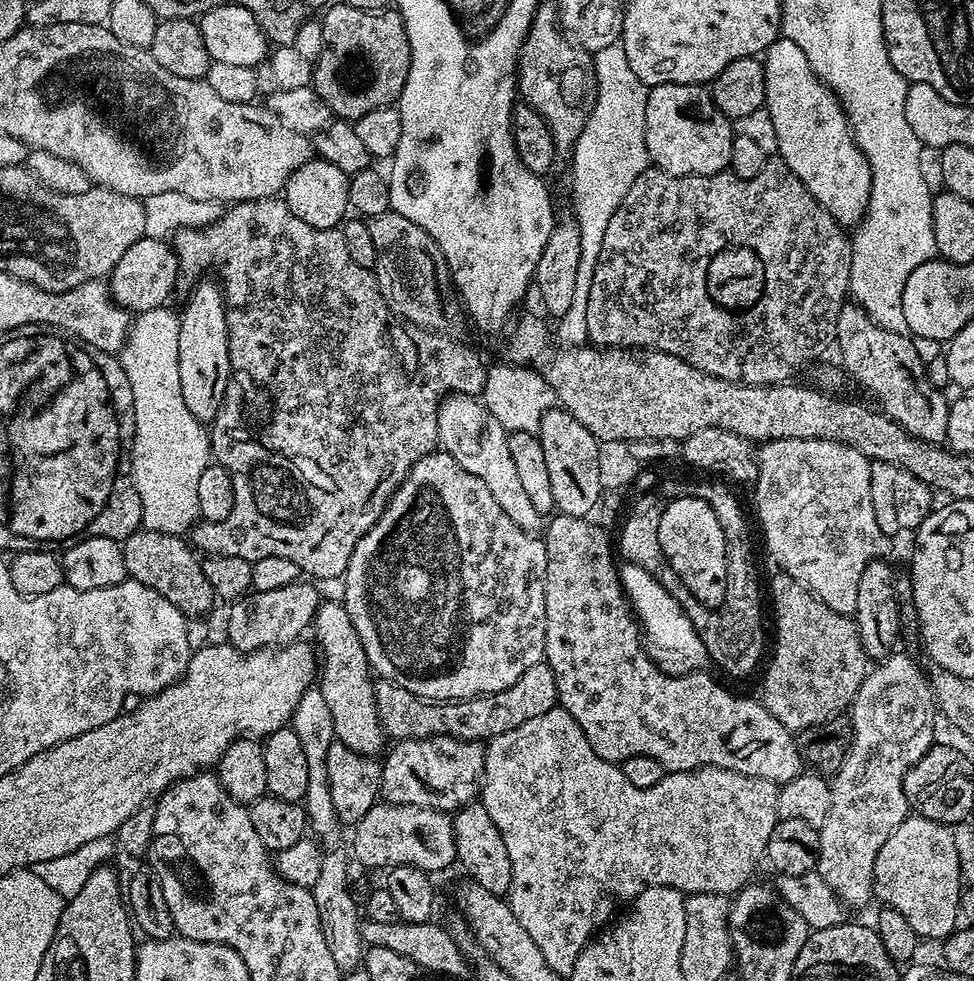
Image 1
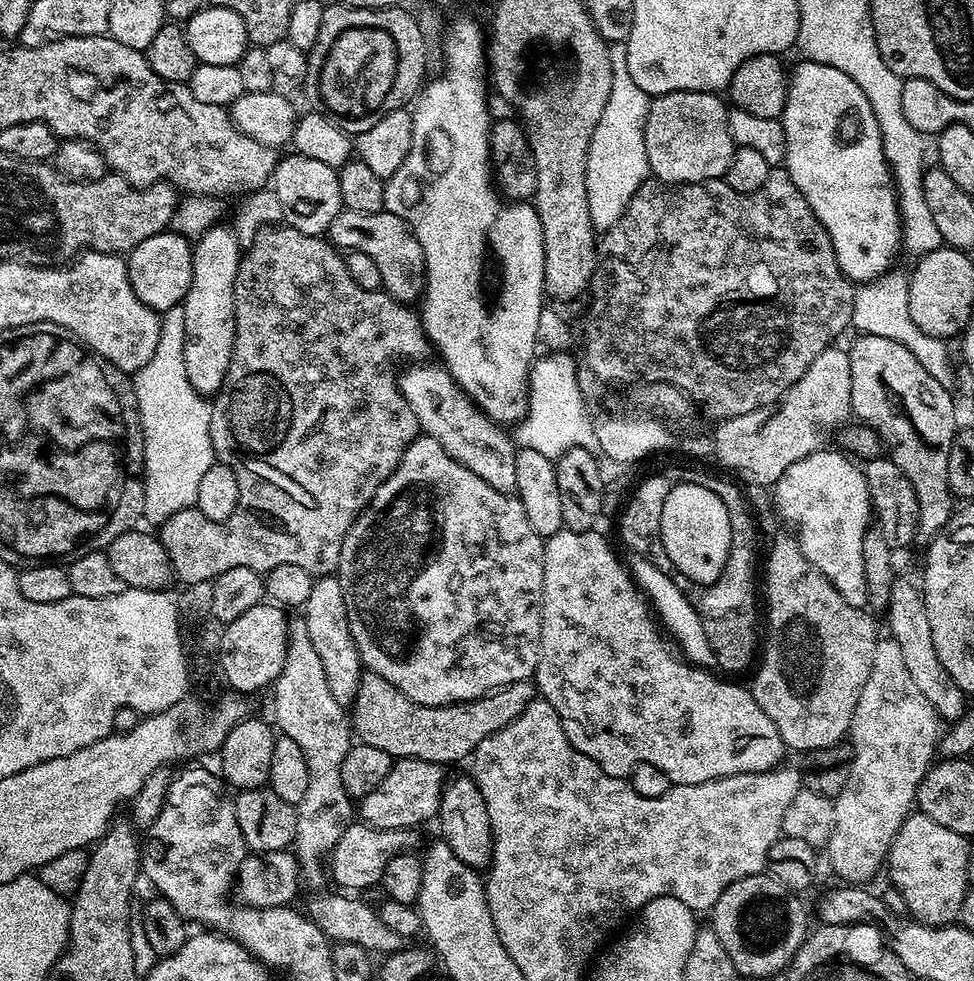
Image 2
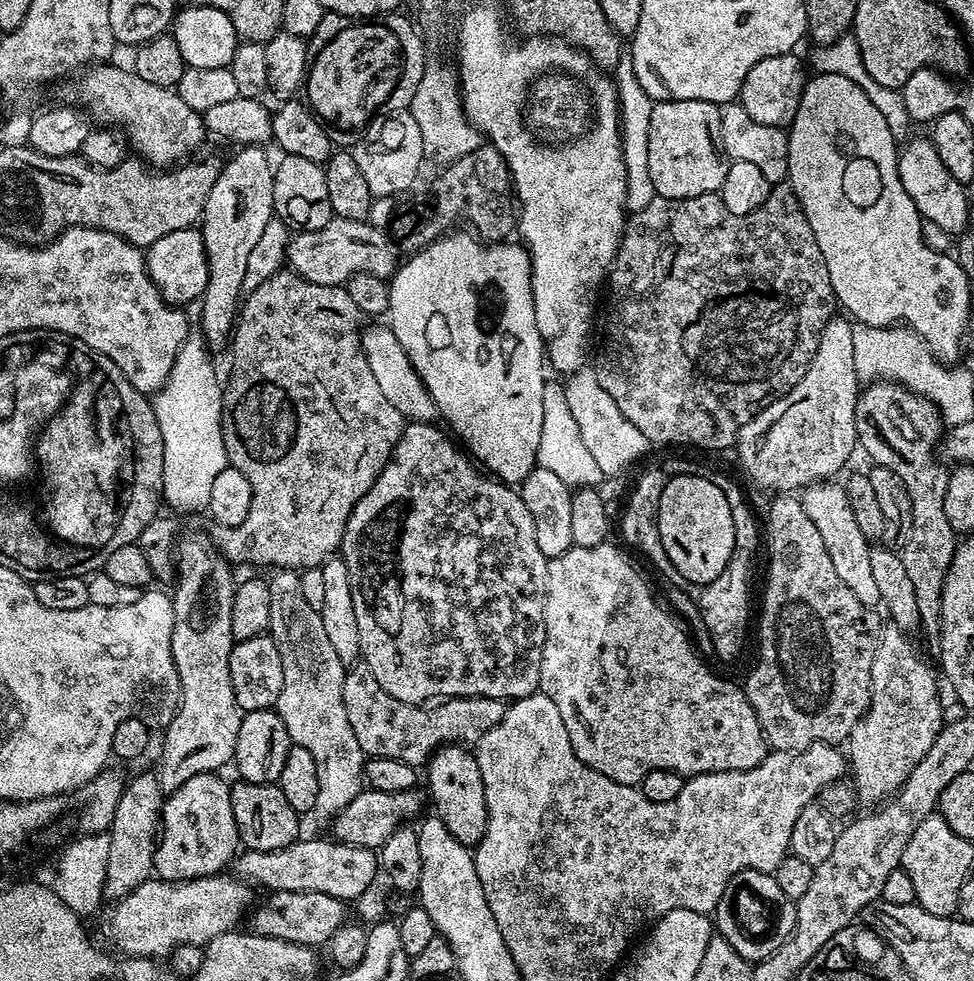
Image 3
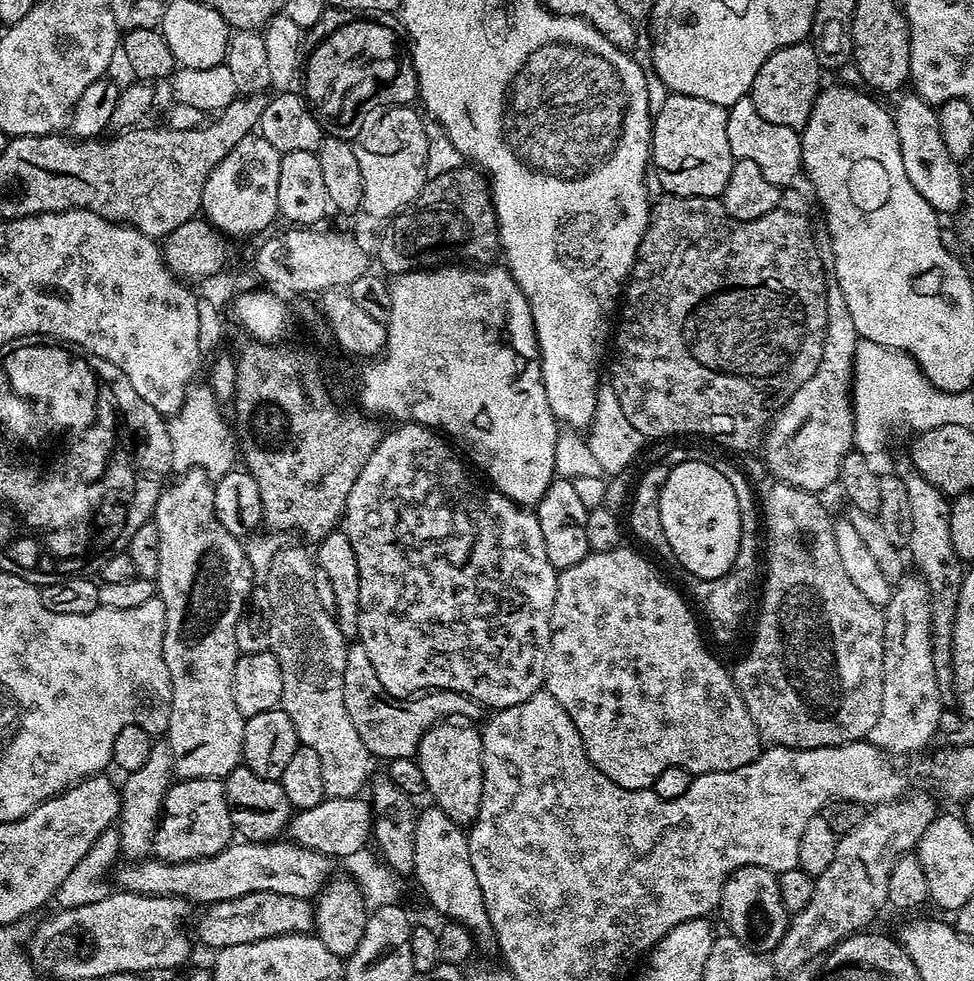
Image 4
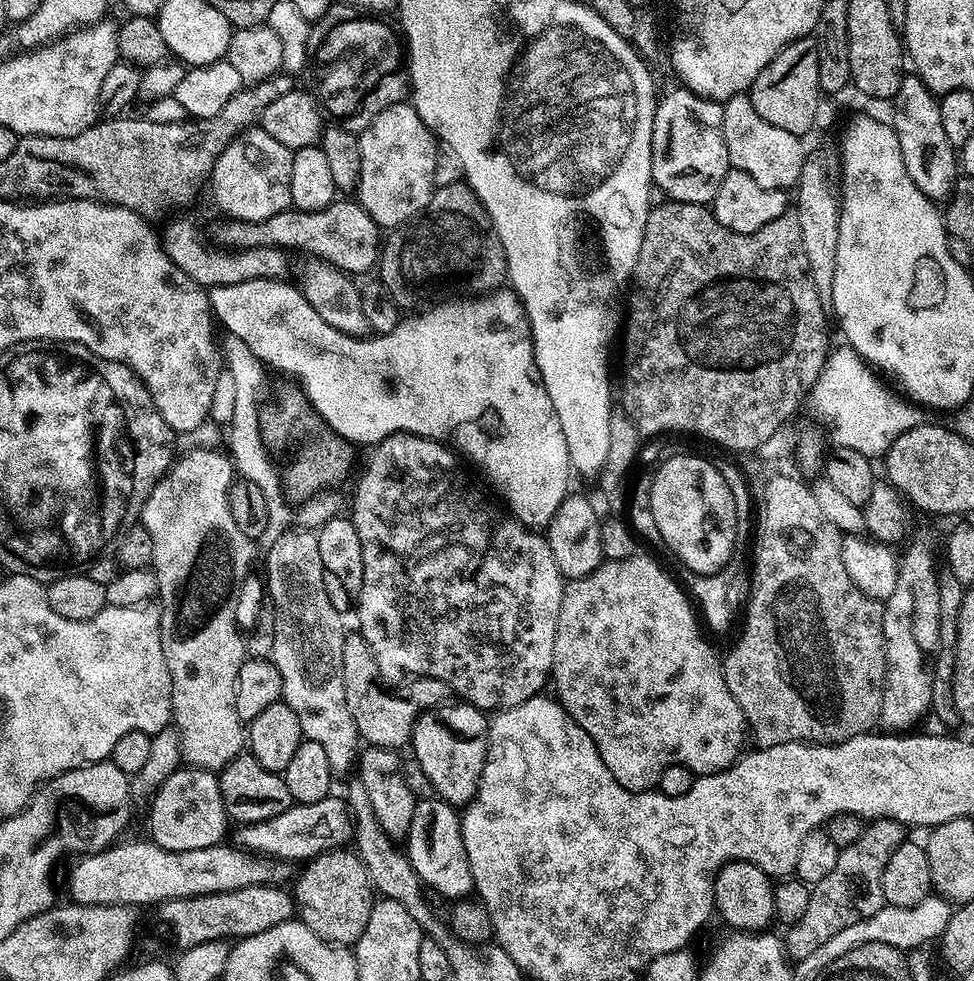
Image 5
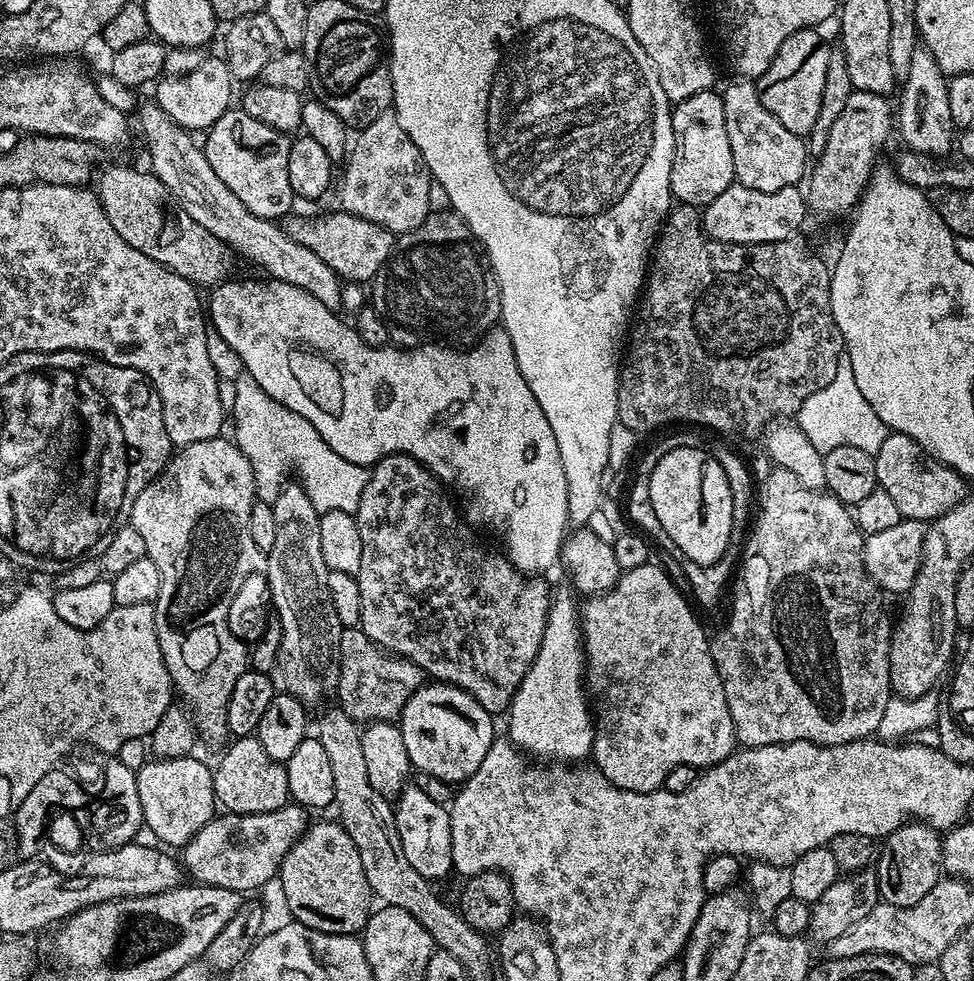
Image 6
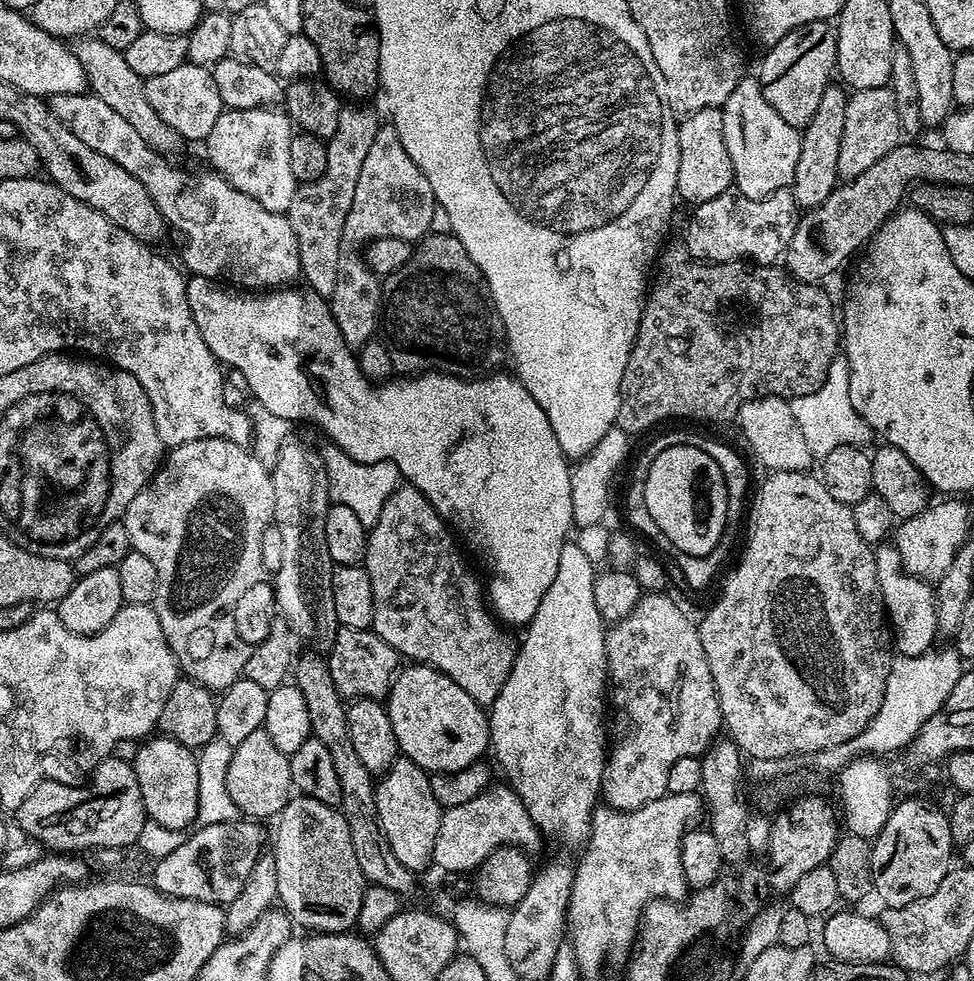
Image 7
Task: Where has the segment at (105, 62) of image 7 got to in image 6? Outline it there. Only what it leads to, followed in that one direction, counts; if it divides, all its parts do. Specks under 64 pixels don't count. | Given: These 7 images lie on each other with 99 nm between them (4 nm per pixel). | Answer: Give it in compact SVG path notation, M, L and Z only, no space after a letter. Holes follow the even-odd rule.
M155 102L141 103L138 108L139 114L140 132L144 135L145 146L148 147L148 160L152 163L150 165L152 175L163 182L166 190L170 190L173 200L182 205L186 214L190 214L190 218L194 218L194 222L198 222L198 226L210 230L210 234L214 234L214 238L218 238L223 244L227 244L233 253L240 255L241 252L246 259L253 260L260 268L265 268L268 271L265 273L271 279L290 282L290 286L298 286L302 290L306 290L306 294L312 294L318 302L322 302L332 311L337 311L340 308L343 285L337 273L322 259L318 258L314 251L308 250L306 246L300 245L290 238L277 221L263 220L254 214L250 214L250 210L246 210L246 206L242 206L242 202L238 198L234 198L234 194L226 186L226 182L222 182L222 178L218 178L218 174L214 174L210 162L206 162L203 147L198 143L197 137L193 133L175 124L170 118L170 114L162 111L160 105Z

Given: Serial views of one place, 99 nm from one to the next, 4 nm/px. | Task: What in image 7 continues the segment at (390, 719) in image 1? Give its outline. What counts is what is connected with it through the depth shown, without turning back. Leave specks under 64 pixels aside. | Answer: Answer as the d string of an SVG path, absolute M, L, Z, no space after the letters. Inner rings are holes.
M338 627L328 650L326 661L330 678L340 697L379 701L387 697L392 681L401 667L402 657L380 635L367 628Z

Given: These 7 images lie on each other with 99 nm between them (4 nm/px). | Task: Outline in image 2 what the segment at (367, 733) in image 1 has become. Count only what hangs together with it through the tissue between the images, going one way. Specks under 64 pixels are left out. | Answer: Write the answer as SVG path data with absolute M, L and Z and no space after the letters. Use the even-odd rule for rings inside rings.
M324 575L313 579L310 598L306 598L302 609L304 628L308 631L308 640L312 643L311 655L318 657L325 671L330 694L341 706L351 705L356 696L356 686L360 681L362 665L356 640L348 626L348 611L339 579L335 575Z

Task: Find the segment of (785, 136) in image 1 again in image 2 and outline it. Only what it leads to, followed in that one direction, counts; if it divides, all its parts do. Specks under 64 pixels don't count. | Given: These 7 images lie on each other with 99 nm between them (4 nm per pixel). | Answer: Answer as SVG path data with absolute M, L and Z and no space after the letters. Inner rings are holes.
M807 58L791 69L788 78L788 97L779 122L786 134L783 167L788 169L794 186L806 198L810 210L830 234L838 266L853 282L871 282L889 271L896 251L902 248L900 209L888 160L884 156L884 143L880 137L880 123L870 106L870 98L850 78L834 66L814 62Z

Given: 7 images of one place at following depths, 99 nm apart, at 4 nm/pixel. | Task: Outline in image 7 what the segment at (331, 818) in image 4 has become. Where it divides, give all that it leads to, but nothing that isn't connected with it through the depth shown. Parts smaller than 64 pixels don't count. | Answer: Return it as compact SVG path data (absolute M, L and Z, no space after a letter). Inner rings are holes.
M248 818L197 827L185 837L178 849L153 865L153 887L170 897L227 906L240 894L250 870L263 851L266 840L263 828L259 821Z

